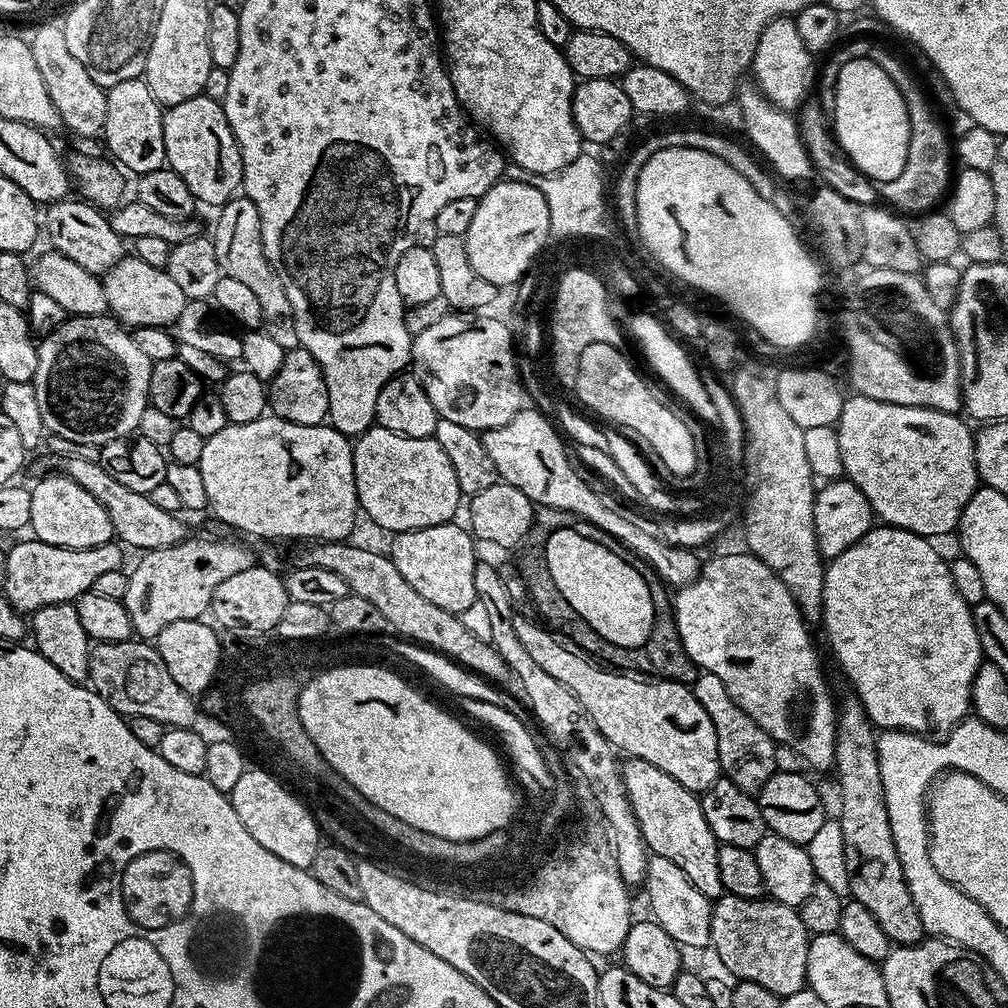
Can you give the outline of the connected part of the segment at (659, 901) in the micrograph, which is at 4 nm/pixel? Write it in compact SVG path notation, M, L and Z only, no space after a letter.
M649 855L642 891L648 895L648 904L652 907L651 919L660 924L662 930L666 930L666 934L670 934L670 938L674 938L681 949L709 947L712 904L702 894L698 894L698 890L694 890L690 878L686 878L686 874L682 874L674 862Z

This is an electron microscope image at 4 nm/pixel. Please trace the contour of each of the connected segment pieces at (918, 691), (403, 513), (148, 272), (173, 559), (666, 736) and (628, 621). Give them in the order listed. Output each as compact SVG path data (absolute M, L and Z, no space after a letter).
M873 526L862 538L858 538L858 542L854 542L854 546L850 546L850 550L842 550L842 554L831 557L827 561L824 570L824 614L822 617L824 632L828 635L828 644L832 647L841 670L848 675L848 680L852 683L851 691L866 710L873 725L880 730L896 729L916 732L927 738L934 734L931 732L949 733L969 715L972 703L972 683L982 663L980 639L978 630L974 630L972 609L966 602L962 602L958 590L954 590L954 578L949 561L947 559L944 561L940 557L939 550L932 544L935 543L929 537L919 536L901 528Z
M373 426L367 432L360 433L355 441L352 461L359 511L363 515L365 512L378 527L385 528L388 534L447 524L455 517L452 515L459 508L461 511L462 493L458 486L458 478L454 474L454 466L450 466L450 458L446 458L446 450L438 446L435 438L403 436L385 428Z
M135 254L125 255L115 268L106 273L103 281L108 299L108 312L121 324L133 329L175 325L184 310L186 297L182 294L178 282L174 282L174 278L170 278L165 269L148 265Z
M185 538L181 544L153 548L141 556L144 557L137 562L136 569L128 572L123 601L133 633L145 642L155 641L156 635L166 630L170 622L201 619L212 607L218 582L226 582L226 578L242 574L242 570L254 564L251 550L232 540Z
M519 614L514 618L514 634L518 634L518 642L522 642L535 664L553 676L554 682L562 682L566 690L576 695L594 726L598 726L613 748L650 762L650 766L658 766L658 770L670 774L670 778L697 794L703 794L715 780L721 779L714 722L710 722L710 714L706 714L702 702L694 698L689 685L599 668L596 662L569 646L543 623Z
M574 528L550 534L544 552L554 586L563 590L565 598L572 600L581 614L588 616L590 626L594 626L606 642L619 648L637 648L650 638L654 626L654 604L650 598L650 586L635 569L633 561L624 561L606 546L582 538Z

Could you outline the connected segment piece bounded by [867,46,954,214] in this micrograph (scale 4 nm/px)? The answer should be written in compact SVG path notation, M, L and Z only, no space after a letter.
M876 46L869 47L867 59L878 62L878 66L882 66L882 70L886 70L886 74L890 74L894 86L898 86L898 90L906 102L906 110L910 118L910 142L906 154L906 166L902 170L902 174L898 174L898 178L885 180L879 185L881 201L889 200L893 205L888 204L893 209L904 214L907 214L906 212L923 214L935 209L939 205L936 203L939 202L940 195L942 195L942 200L945 193L949 191L950 173L953 171L952 164L954 165L954 152L950 147L950 136L948 140L943 126L936 121L936 116L932 113L932 108L928 105L923 90L916 85L915 78L886 49L876 48Z

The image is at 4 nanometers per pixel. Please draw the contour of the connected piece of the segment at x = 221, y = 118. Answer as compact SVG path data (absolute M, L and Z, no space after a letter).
M203 94L178 102L164 112L162 138L166 142L164 155L167 167L172 168L190 186L190 194L201 204L222 206L242 188L242 158L240 147L226 122L224 105Z

